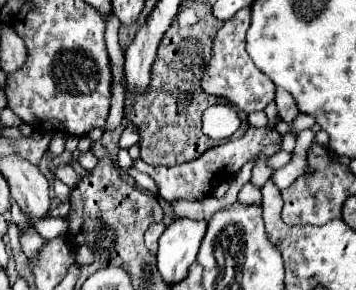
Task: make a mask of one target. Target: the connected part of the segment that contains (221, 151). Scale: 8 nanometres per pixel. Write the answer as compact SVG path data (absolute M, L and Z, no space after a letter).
M250 127L242 139L212 147L194 161L186 161L174 167L154 167L144 161L134 161L134 167L142 173L148 173L156 181L156 185L160 187L160 197L164 197L166 201L178 201L178 199L202 201L210 195L210 191L214 191L216 185L222 183L222 176L237 173L244 163L248 163L254 157L258 159L262 151L270 145L282 145L282 135L278 131L272 131L270 127Z

